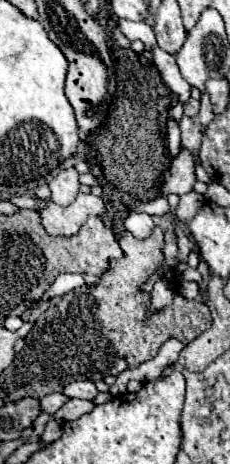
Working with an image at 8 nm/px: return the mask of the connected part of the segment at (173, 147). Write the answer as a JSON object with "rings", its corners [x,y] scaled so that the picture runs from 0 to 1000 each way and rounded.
{"rings":[[[757,254],[730,259],[730,319],[739,319],[739,332],[765,336],[774,332],[774,319],[783,315],[783,272]]]}

